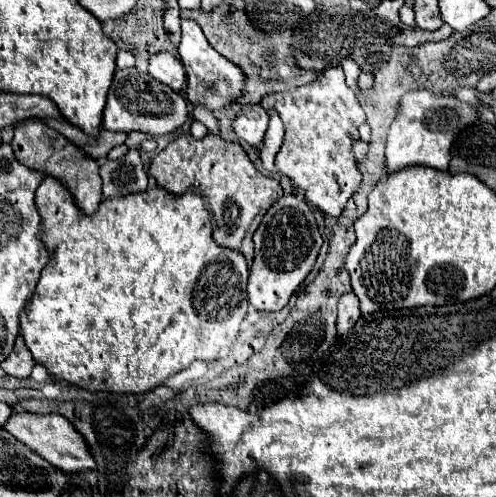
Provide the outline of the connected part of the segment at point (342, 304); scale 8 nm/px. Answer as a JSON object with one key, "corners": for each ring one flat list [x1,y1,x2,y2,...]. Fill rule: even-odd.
{"corners":[[346,291,338,301,338,335,348,333,360,317,358,297,352,291]]}

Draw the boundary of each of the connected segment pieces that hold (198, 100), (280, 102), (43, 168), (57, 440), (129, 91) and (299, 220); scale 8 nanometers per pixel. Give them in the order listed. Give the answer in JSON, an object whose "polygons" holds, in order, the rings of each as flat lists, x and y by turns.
{"polygons":[[[182,19,182,41,178,47,178,55,186,69,186,77,188,77,186,97,188,97,188,101,192,101,192,105,202,105,210,111,218,111,242,97,242,93,246,89,246,75,242,73,240,67,236,67,232,61,222,57,208,43,202,29,192,19]],[[328,67,316,81,304,87,292,87,286,91,274,91,260,99,264,109,274,109,284,123,284,145,276,155,276,169,292,179,296,187,304,189,306,201,324,211,326,215,338,219,348,203,348,199,358,191,362,175,356,167,356,159,352,153,354,141,358,141,358,127,366,121,364,109,354,95,354,91,344,83,342,67]],[[26,119,18,125,14,125,14,137,12,137,10,145,14,149,16,159,20,159,22,165,26,165,28,169,40,171,44,175,58,177,58,181,64,183,66,189,70,189,72,199,76,201,76,207,82,213,92,215,98,209,98,205,102,201,102,179,98,175,98,165,96,165,96,161,84,157,84,151,80,151,70,141,66,141,64,135,56,133,40,119]],[[14,411,12,417,4,423,4,429,8,433,12,433,18,441,22,441,26,447,30,447,34,453,38,453,42,459,46,459,50,465,54,465,66,473,96,467,96,463,88,451,88,445,84,443,84,437,80,437,80,433,76,433,76,429,70,425,70,421,60,415,32,415,26,411]],[[126,67,114,73,114,81,104,107,102,127,106,131,142,131,148,135,166,135,180,129,190,117,192,115,186,107,186,99,180,93,174,93,172,89,168,89,168,85,156,81,148,73,138,71,136,67]],[[296,195,280,197,264,215,258,231,254,233,254,261,248,279,248,297,258,311,280,311,310,273,316,255,322,247,314,215,308,203]]]}

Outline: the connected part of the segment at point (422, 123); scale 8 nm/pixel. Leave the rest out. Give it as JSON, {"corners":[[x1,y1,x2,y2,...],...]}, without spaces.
{"corners":[[424,89,408,91,402,99,400,113,388,131,386,171,394,173,398,169,412,167,412,165,426,165,426,167,446,171,448,161,450,161,450,145,452,145,454,133,476,123,478,119,480,115,470,105,454,97,434,95]]}

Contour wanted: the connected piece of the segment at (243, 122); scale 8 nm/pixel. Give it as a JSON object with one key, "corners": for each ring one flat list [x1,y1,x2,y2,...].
{"corners":[[244,105,238,119,234,121,234,131,240,139,244,139,248,145,258,147,264,141,264,133,268,129,268,113,258,105]]}

